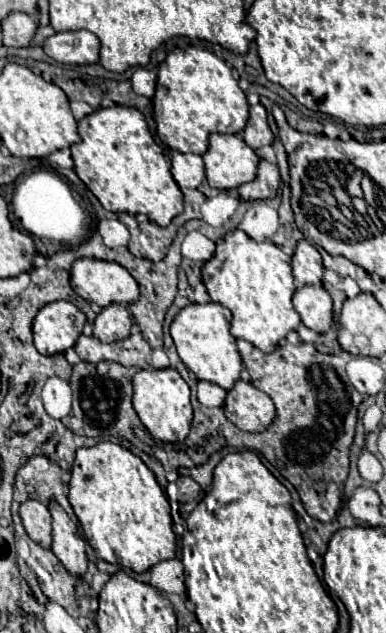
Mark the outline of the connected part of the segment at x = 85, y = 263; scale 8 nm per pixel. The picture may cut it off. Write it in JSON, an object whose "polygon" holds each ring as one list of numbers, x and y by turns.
{"polygon":[[95,258,75,260,75,264,71,268,71,286,81,298,85,298,87,302,95,302,99,306,109,306,113,302,133,304,139,300,137,280,117,262,103,262,103,260,95,260]]}

